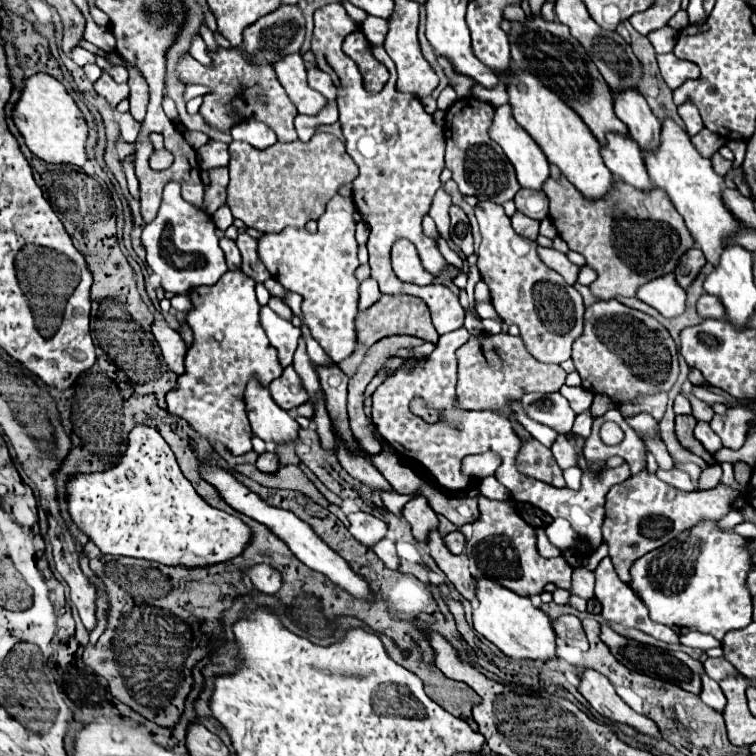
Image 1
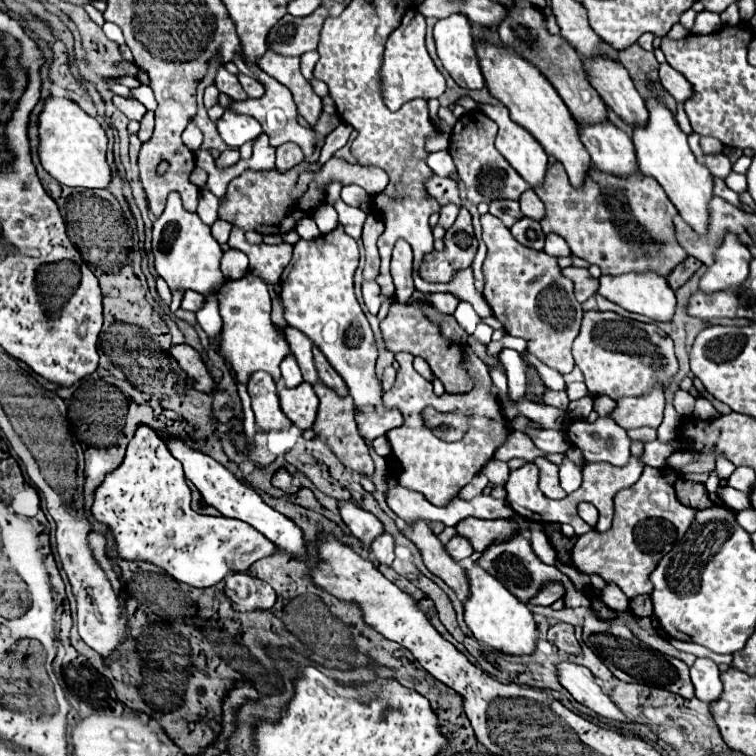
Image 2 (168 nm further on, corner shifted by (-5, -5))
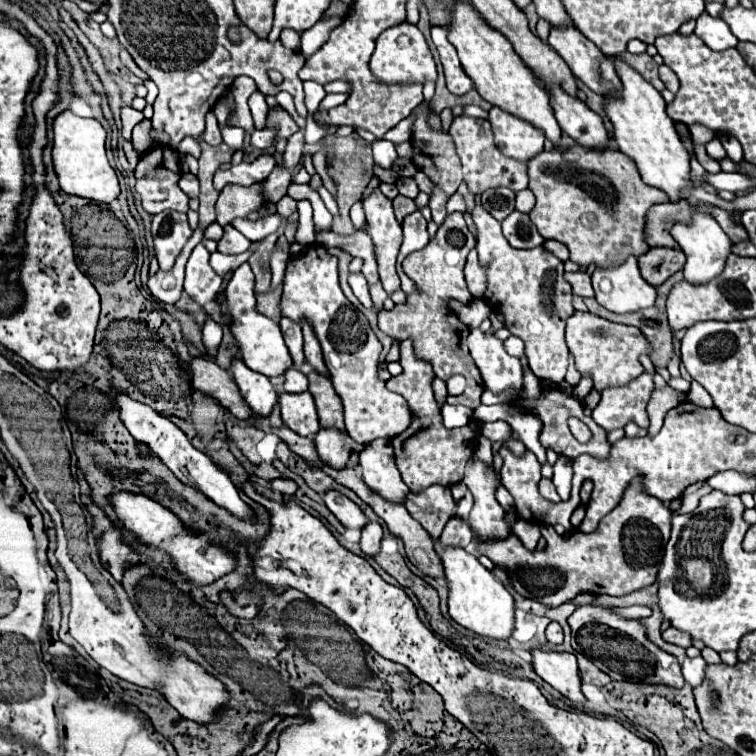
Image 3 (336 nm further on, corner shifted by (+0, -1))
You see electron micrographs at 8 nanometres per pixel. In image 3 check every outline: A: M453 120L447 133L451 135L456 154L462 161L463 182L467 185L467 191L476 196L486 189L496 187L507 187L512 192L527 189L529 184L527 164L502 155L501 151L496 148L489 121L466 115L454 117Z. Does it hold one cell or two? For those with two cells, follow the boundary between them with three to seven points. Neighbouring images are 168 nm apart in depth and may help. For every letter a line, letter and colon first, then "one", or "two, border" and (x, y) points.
A: one

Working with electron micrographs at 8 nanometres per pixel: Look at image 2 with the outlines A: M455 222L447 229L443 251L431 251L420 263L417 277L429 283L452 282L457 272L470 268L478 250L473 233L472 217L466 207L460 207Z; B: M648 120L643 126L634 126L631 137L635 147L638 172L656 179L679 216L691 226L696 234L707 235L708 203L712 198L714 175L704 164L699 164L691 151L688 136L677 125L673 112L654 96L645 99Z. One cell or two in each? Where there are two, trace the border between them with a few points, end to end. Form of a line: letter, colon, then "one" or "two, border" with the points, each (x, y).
A: one
B: one

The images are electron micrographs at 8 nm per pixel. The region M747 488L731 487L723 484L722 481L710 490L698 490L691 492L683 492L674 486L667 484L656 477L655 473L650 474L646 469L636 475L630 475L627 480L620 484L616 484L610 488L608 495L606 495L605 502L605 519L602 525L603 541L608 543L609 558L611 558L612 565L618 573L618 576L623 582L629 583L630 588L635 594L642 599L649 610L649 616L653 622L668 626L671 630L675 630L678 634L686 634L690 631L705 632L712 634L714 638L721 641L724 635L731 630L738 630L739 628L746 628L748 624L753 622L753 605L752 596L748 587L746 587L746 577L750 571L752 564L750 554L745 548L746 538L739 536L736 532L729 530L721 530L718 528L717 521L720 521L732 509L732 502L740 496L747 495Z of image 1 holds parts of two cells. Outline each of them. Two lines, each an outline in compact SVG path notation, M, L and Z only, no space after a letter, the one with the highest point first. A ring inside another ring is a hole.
M646 469L610 488L606 495L603 541L608 543L609 558L623 582L629 583L630 567L643 554L677 538L681 532L705 520L720 521L732 509L732 502L747 495L747 488L731 487L722 481L710 490L683 492L650 474Z
M717 521L700 522L634 561L629 570L630 588L646 604L653 622L668 626L681 635L690 631L705 632L721 641L729 631L746 628L753 622L752 596L746 587L752 561L745 548L746 541L736 532L718 528Z

